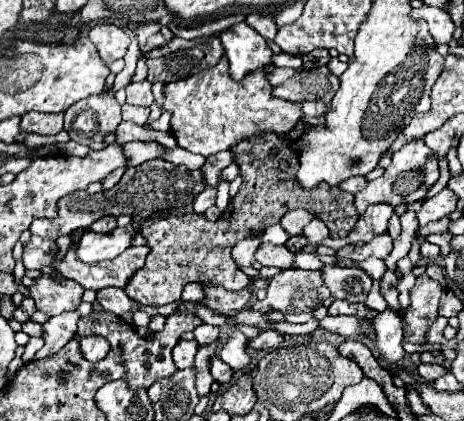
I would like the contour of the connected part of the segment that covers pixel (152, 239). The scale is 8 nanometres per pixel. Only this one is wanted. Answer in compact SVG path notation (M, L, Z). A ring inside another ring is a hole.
M272 132L250 136L248 140L232 146L230 152L234 154L234 162L240 168L242 186L238 194L230 200L228 208L220 214L216 222L208 222L204 216L192 214L190 220L168 216L150 226L144 226L142 236L148 240L150 254L144 268L140 268L132 276L132 280L128 280L124 292L140 304L164 306L170 302L178 302L188 282L212 280L226 290L244 290L250 278L234 264L230 256L232 246L246 236L262 234L268 226L280 222L280 218L294 208L304 208L316 218L322 218L330 232L338 232L338 236L332 234L332 238L348 236L358 220L354 196L342 192L340 188L330 188L328 184L320 184L316 190L300 188L294 178L298 170L298 156L290 148L290 142L282 140L282 136ZM260 196L264 196L264 200L260 200Z

